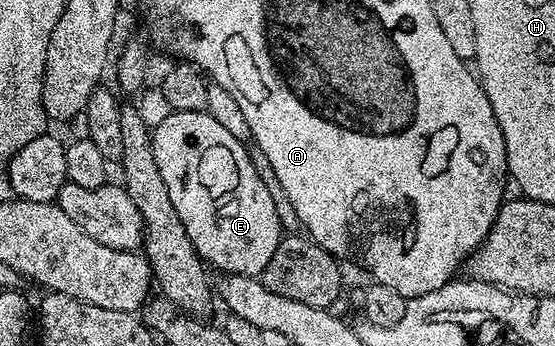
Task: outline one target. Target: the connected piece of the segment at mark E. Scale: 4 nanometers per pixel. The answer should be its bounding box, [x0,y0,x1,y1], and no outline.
[150,110,284,275]

